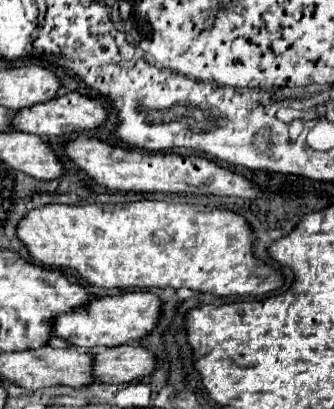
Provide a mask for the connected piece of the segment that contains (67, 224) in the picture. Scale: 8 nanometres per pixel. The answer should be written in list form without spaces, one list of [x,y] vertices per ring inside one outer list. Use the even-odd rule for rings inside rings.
[[[140,200],[140,202],[130,202],[130,204],[88,204],[88,206],[66,206],[66,204],[46,204],[46,206],[40,206],[40,208],[34,208],[34,210],[30,210],[22,220],[20,220],[20,224],[18,224],[18,228],[16,228],[16,236],[18,236],[18,240],[26,246],[26,250],[28,250],[28,254],[38,262],[38,264],[42,264],[42,266],[46,266],[46,268],[74,268],[82,278],[86,278],[90,284],[94,284],[94,286],[100,286],[100,284],[104,284],[104,288],[166,288],[166,286],[170,286],[170,288],[190,288],[190,290],[196,290],[196,292],[208,292],[208,294],[216,294],[216,296],[258,296],[258,294],[264,294],[264,292],[270,292],[270,290],[276,290],[276,288],[280,288],[282,286],[282,276],[280,276],[280,272],[276,272],[276,270],[272,270],[268,265],[262,265],[256,268],[260,262],[252,256],[252,232],[250,232],[250,228],[248,228],[248,224],[246,224],[246,220],[242,218],[242,216],[238,216],[238,214],[234,214],[234,212],[230,212],[230,210],[220,210],[220,208],[210,208],[210,206],[194,206],[194,204],[168,204],[168,202],[158,202],[158,200]]]

